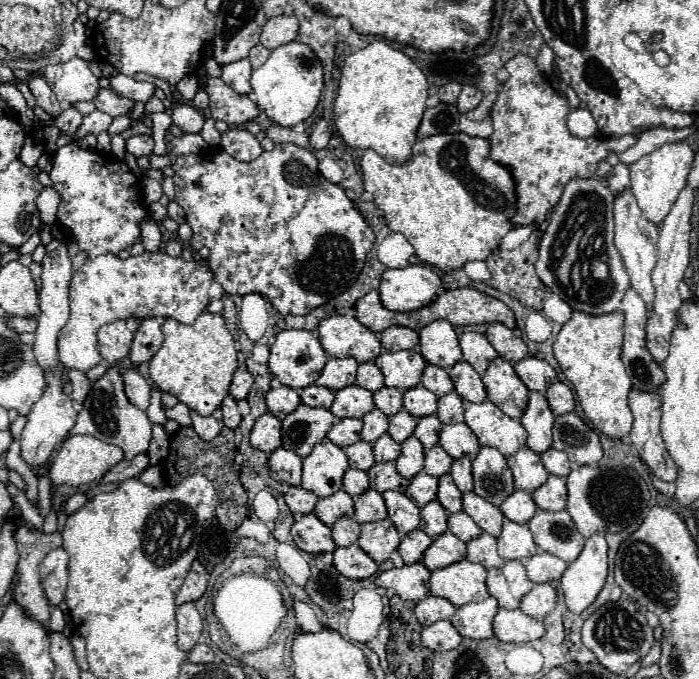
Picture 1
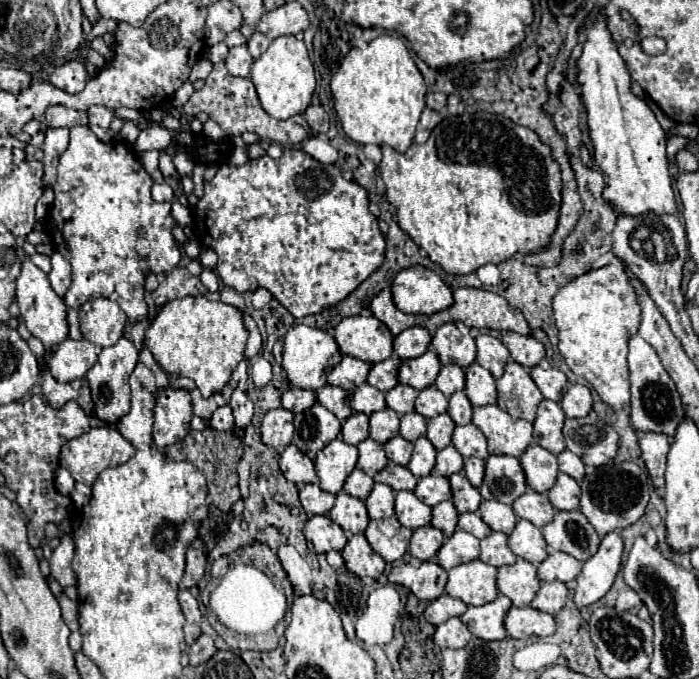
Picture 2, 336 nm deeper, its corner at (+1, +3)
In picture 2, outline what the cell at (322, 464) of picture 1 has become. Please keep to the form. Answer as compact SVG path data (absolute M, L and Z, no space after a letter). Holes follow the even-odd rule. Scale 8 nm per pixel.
M340 436L332 440L316 458L316 472L320 478L320 488L326 492L340 492L350 472L356 468L358 450L352 444L346 444Z

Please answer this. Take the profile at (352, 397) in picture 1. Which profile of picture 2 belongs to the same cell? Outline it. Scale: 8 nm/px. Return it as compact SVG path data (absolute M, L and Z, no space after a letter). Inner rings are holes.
M360 384L360 386L350 394L350 406L352 406L352 410L370 416L370 414L386 408L384 392L380 392L378 388L374 388L374 386L370 386L370 384Z

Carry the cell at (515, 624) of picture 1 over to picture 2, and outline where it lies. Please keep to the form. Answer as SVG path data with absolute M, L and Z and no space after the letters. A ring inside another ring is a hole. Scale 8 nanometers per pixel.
M512 606L506 616L506 630L512 638L532 638L550 636L556 632L556 620L552 614L540 612L532 606L516 608Z

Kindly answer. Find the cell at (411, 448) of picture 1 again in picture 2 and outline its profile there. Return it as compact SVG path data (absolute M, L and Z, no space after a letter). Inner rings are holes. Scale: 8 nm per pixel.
M418 438L414 442L414 452L412 452L412 460L408 464L410 472L418 478L428 476L434 470L436 464L436 448L432 446L432 442L428 438Z

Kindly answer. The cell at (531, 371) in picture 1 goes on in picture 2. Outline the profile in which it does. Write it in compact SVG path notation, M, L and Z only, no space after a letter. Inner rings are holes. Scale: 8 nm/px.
M534 366L530 370L530 376L536 382L536 386L540 388L540 392L544 394L544 398L548 398L548 400L560 402L564 392L568 390L568 378L560 370L556 370L552 366L548 366L548 368Z

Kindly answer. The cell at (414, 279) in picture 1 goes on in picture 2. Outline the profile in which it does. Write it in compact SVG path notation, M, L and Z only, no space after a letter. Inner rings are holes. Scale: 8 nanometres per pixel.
M414 266L396 274L392 282L394 304L406 314L434 314L452 306L452 290L438 274Z

